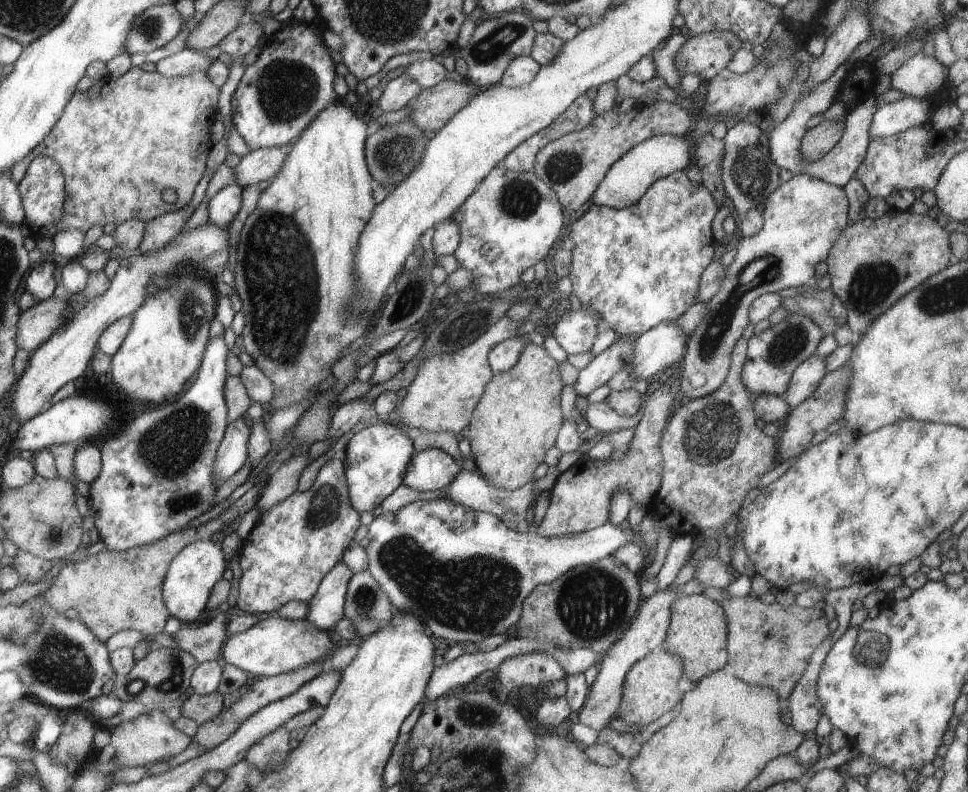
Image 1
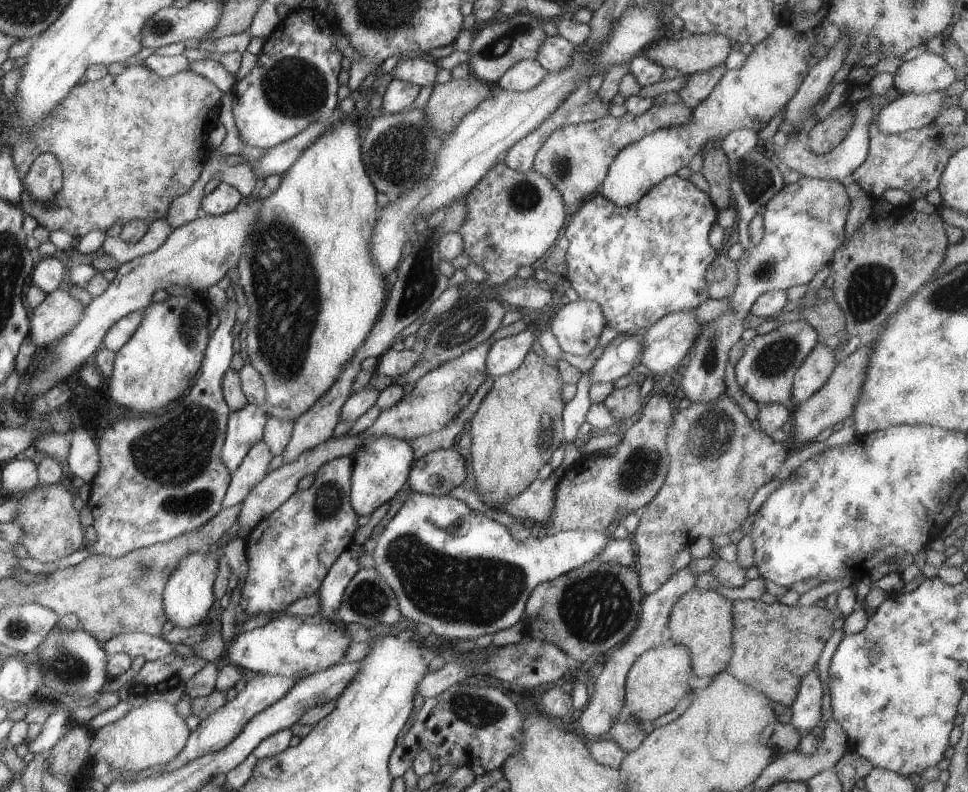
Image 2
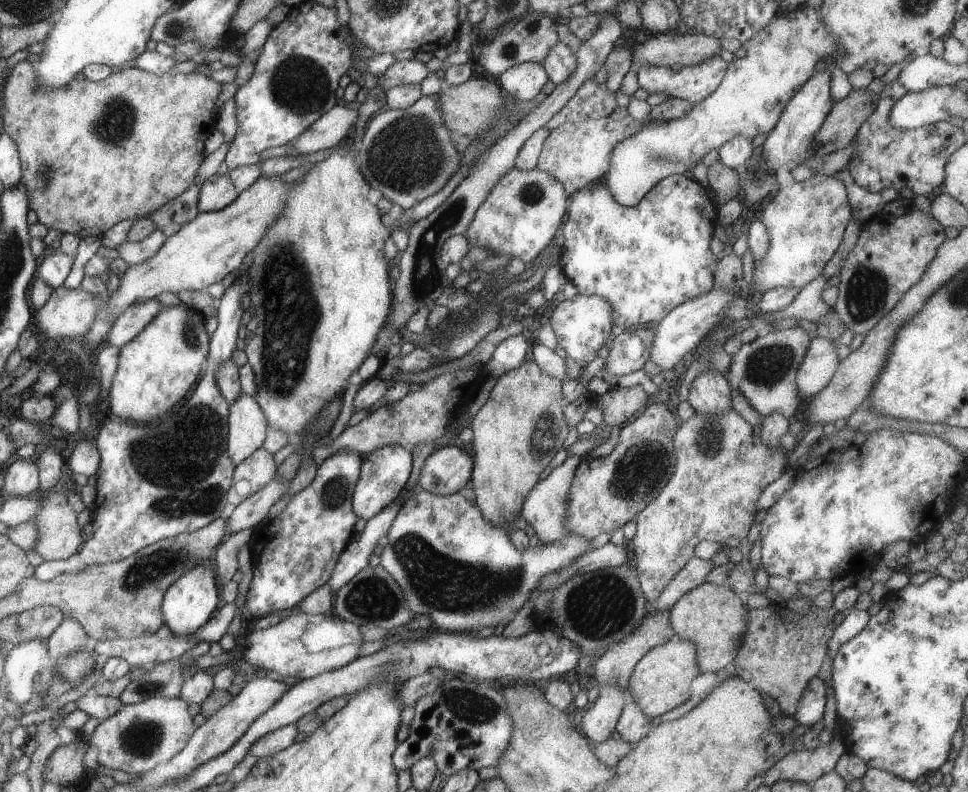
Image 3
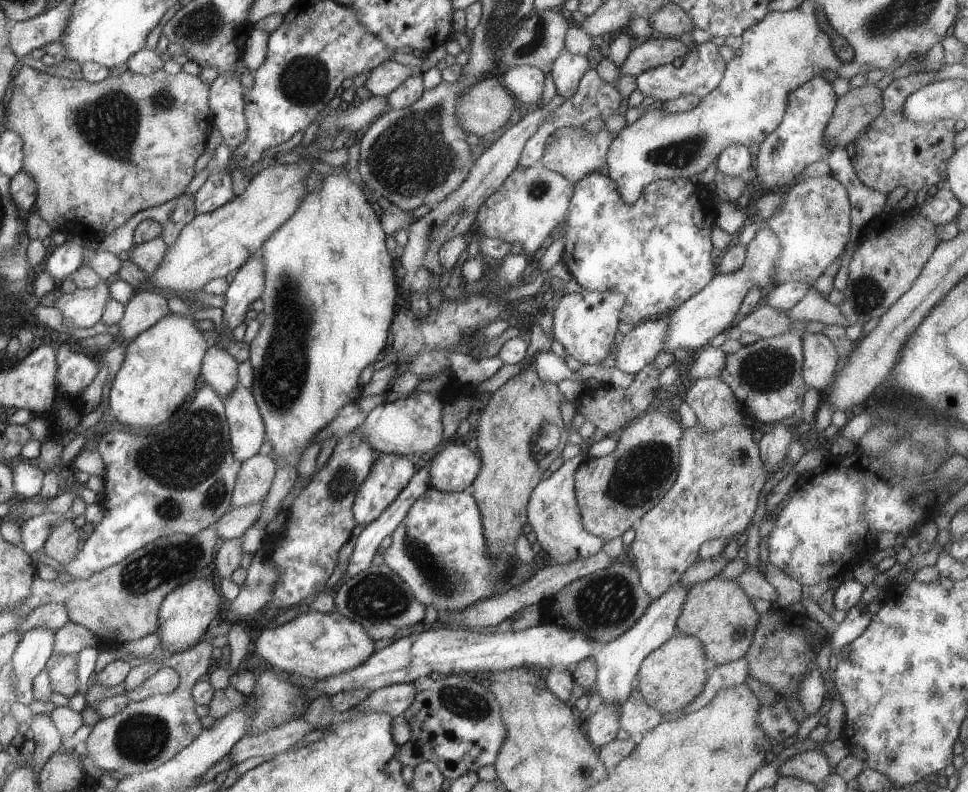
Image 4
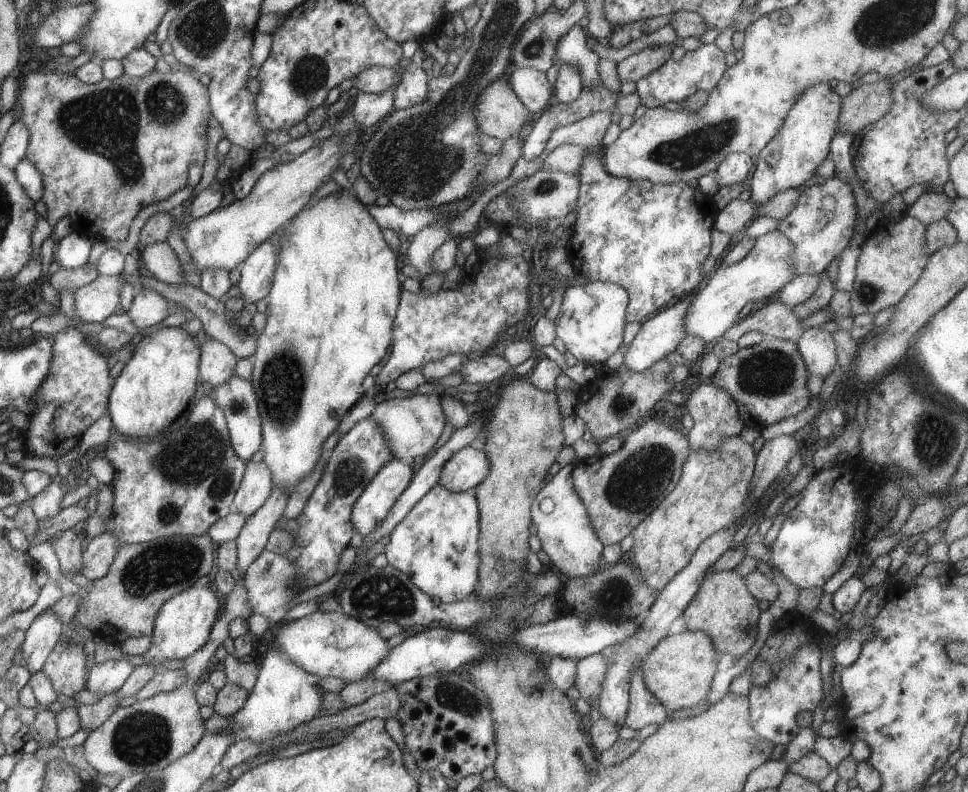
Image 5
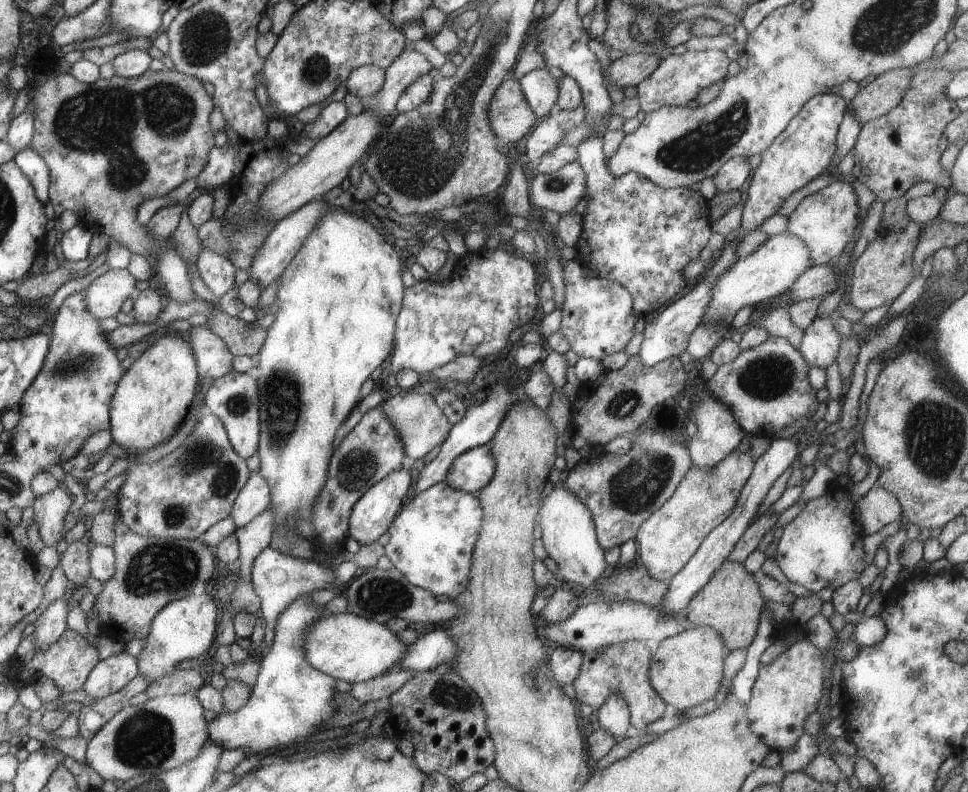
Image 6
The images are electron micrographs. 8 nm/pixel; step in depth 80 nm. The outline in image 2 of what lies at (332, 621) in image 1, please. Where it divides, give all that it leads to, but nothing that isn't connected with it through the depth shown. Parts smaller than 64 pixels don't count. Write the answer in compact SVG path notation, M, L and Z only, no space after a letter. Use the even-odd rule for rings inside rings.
M352 543L330 567L329 574L325 576L319 590L321 612L318 615L328 620L334 619L348 583L361 569L359 558L362 552L364 552L362 545Z

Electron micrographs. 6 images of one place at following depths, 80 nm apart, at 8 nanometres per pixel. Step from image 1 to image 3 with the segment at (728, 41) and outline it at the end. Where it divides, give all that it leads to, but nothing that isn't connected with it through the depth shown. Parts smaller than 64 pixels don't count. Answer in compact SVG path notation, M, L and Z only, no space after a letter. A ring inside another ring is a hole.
M678 31L662 33L636 46L629 68L638 72L642 67L695 65L711 59L712 55L720 55L721 50L720 39L714 37L681 35Z

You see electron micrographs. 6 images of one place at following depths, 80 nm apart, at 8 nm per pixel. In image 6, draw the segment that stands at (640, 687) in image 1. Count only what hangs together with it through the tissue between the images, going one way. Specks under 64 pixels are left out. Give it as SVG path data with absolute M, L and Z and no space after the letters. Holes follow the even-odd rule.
M692 626L659 644L649 666L650 682L666 704L683 712L715 698L723 681L723 673L728 670L726 656L729 651L715 628Z

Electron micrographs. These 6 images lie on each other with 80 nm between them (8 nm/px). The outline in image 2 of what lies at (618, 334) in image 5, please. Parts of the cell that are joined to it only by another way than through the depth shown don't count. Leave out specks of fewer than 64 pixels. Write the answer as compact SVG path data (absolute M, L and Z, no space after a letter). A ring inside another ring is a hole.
M580 298L562 305L547 321L560 348L576 356L588 355L599 346L605 326L602 307L596 301Z

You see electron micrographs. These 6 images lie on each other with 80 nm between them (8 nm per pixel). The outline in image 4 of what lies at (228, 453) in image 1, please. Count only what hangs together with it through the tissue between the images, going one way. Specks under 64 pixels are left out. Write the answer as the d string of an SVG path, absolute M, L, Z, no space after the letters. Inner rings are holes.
M238 383L224 398L234 456L244 462L258 454L265 441L265 421L250 388Z

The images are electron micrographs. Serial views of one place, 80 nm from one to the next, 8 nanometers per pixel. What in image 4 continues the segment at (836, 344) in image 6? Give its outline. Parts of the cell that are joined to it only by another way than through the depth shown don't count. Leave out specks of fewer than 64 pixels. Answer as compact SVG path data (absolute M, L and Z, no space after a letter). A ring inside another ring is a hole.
M805 331L802 334L802 376L807 388L817 388L821 394L833 380L841 351L824 333Z

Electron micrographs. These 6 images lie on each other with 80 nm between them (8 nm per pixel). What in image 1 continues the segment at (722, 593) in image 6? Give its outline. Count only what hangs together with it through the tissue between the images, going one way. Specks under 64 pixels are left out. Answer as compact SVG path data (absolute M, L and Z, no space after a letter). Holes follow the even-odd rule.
M703 593L680 596L672 605L669 629L663 648L682 659L687 677L692 681L699 681L706 675L724 670L728 664L727 634L726 615L718 601L711 600Z

